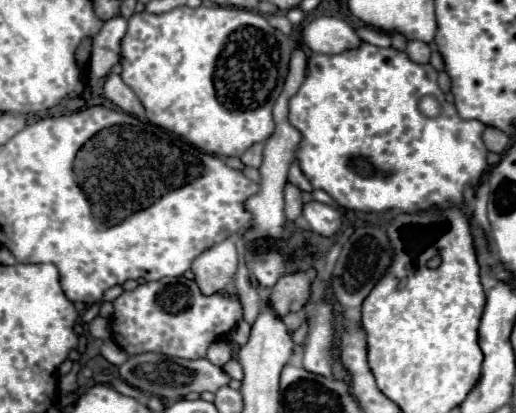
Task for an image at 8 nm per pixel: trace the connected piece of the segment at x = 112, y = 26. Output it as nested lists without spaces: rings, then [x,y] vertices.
[[[116,16],[104,22],[102,30],[92,38],[92,54],[88,72],[90,78],[104,78],[120,60],[120,40],[126,34],[126,20]]]

